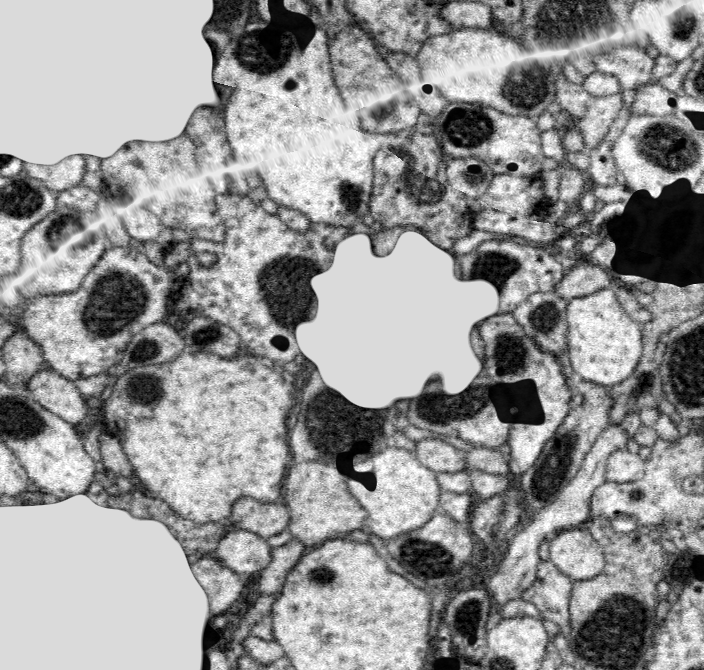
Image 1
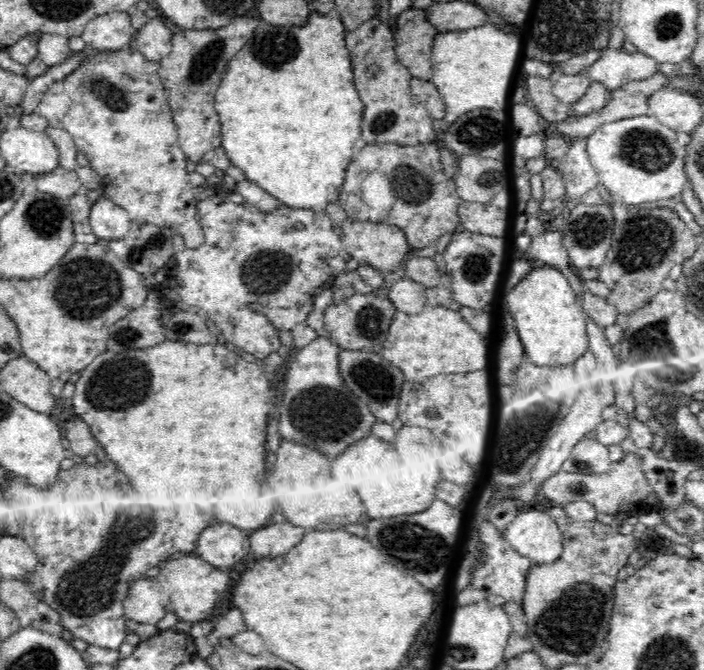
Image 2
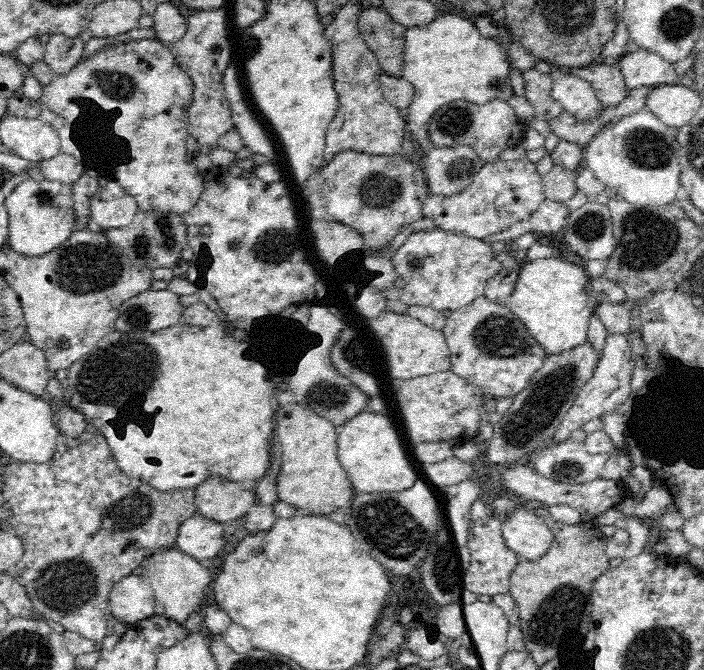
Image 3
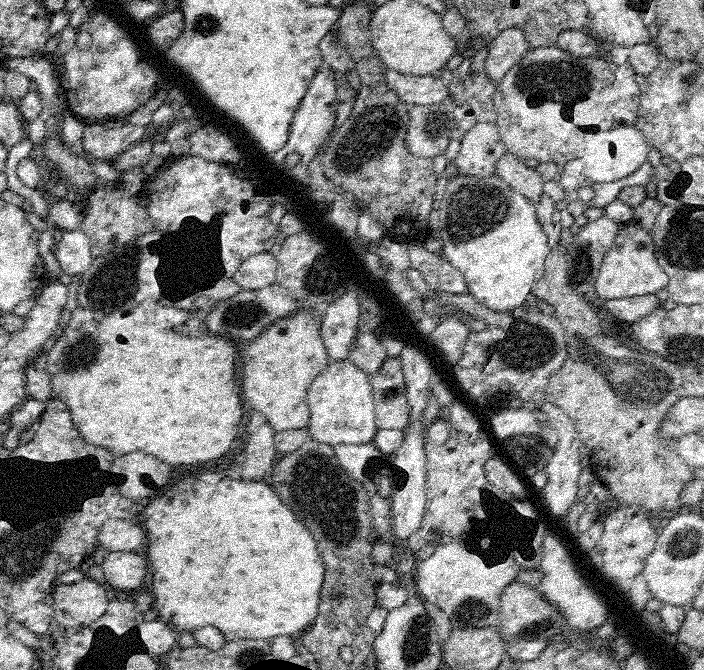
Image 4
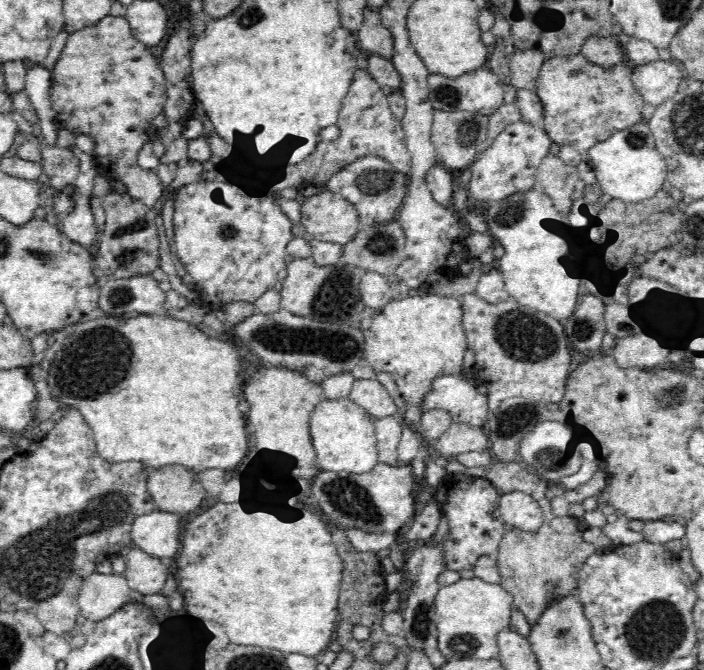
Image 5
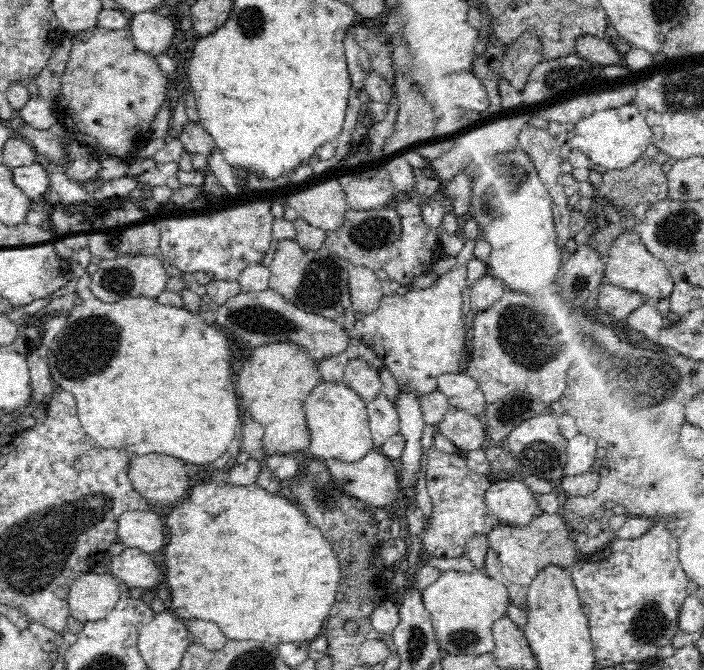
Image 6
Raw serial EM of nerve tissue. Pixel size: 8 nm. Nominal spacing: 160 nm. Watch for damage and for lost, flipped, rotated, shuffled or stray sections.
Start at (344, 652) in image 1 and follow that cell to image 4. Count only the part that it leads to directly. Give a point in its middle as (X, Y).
(226, 555)

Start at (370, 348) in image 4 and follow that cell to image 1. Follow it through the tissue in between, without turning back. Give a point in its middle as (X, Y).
(439, 456)

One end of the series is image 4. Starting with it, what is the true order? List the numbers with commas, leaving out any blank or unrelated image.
4, 6, 5, 3, 2, 1

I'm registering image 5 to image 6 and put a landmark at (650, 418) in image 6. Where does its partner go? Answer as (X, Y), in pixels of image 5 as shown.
(657, 429)

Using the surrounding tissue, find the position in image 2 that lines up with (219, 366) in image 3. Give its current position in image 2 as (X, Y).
(208, 375)

